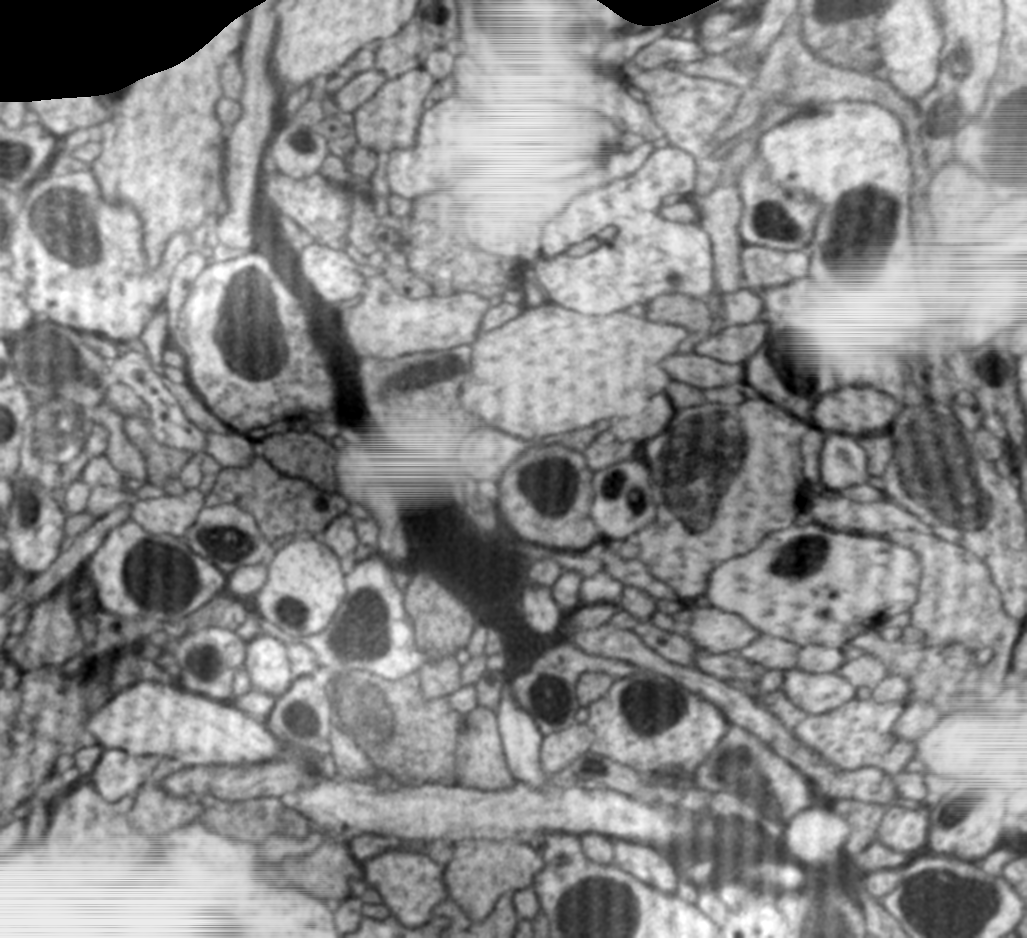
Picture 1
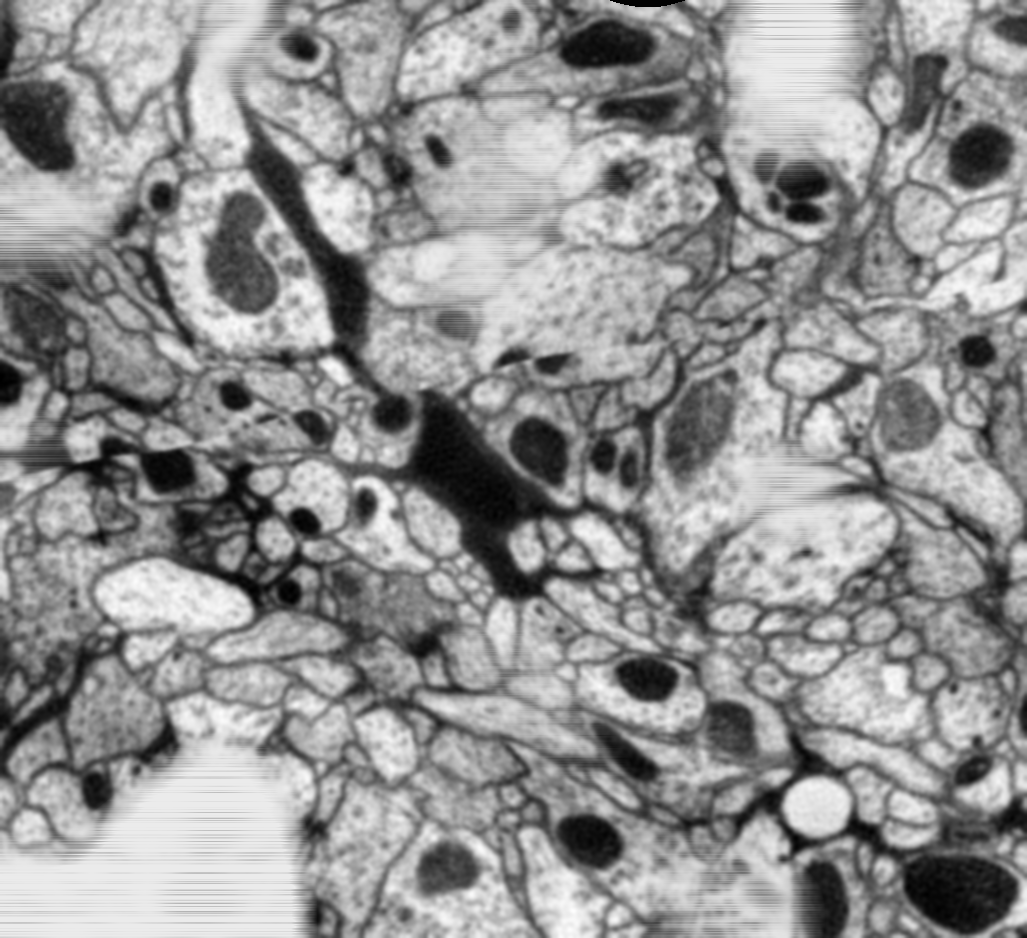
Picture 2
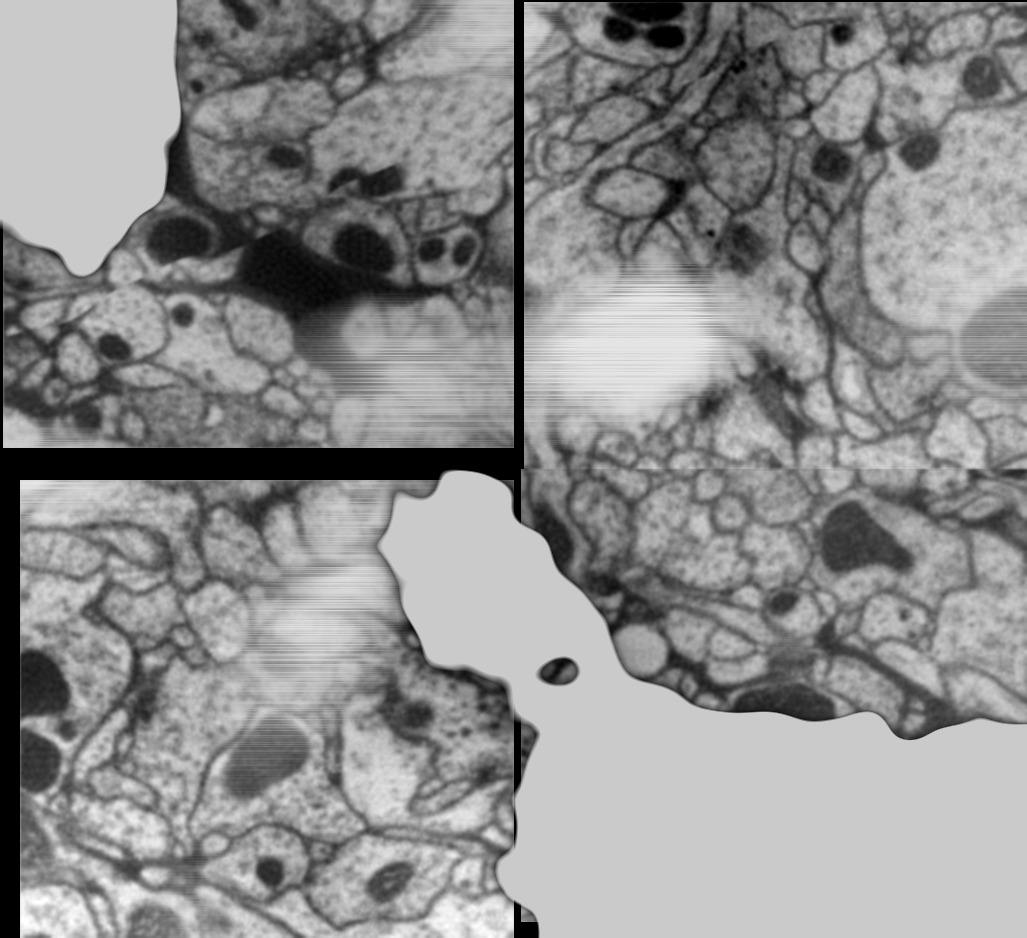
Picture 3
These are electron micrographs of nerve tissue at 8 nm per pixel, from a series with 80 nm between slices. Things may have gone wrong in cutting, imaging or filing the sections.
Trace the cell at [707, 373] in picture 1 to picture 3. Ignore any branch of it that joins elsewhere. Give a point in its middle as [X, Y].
[563, 157]

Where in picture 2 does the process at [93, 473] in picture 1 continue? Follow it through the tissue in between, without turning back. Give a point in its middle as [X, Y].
[75, 364]

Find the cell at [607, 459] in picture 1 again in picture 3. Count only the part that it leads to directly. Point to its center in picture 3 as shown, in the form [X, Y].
[433, 219]

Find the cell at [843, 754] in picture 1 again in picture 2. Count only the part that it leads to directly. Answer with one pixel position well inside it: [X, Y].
[860, 690]

